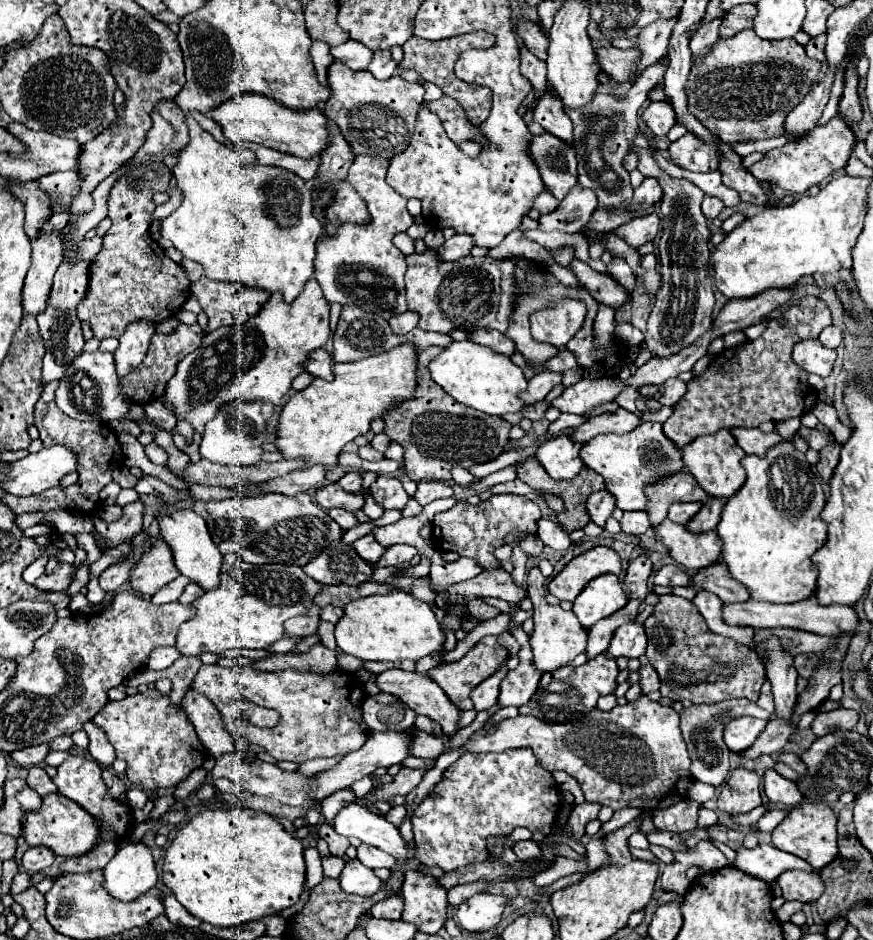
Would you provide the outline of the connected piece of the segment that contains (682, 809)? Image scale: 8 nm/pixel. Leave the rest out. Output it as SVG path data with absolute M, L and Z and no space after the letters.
M689 799L689 801L679 801L673 807L655 811L653 813L655 827L661 831L673 831L673 833L691 831L697 827L697 809L699 805Z

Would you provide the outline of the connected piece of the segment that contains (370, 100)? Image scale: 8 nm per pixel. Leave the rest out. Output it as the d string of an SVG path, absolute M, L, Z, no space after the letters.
M335 59L327 69L327 83L331 97L327 99L323 113L339 127L355 155L393 159L407 149L425 93L419 83L409 83L397 75L379 81L369 71L347 69L347 65Z

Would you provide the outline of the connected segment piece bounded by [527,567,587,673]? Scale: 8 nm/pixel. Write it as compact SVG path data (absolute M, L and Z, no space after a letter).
M531 567L529 575L527 575L527 591L529 591L529 599L533 601L533 607L535 607L535 613L533 613L535 631L529 637L531 651L533 651L533 667L541 673L551 673L563 665L569 665L581 651L585 651L587 629L581 627L581 623L577 621L573 611L563 611L561 607L551 607L545 601L543 585L545 585L545 577L543 577L541 569Z

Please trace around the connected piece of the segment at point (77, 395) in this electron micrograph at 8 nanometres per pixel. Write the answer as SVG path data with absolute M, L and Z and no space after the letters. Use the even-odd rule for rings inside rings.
M81 353L67 369L67 373L61 377L61 385L55 391L55 401L57 407L67 413L73 419L79 421L99 421L99 423L109 423L109 421L125 421L129 419L129 409L131 401L123 397L123 391L119 389L119 377L115 373L115 361L113 353ZM89 379L89 387L85 389L81 383Z

